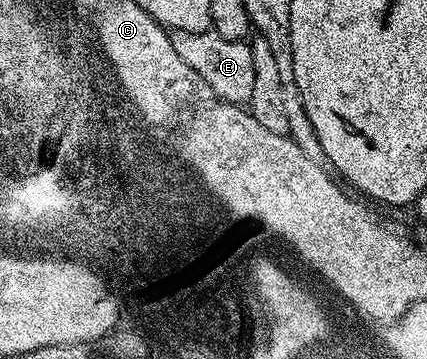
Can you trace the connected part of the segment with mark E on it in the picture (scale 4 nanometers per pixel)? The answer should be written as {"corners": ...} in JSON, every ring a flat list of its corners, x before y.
{"corners":[[214,31,206,33,177,33,171,34,174,51,179,57,194,67,201,82,213,93,213,98,229,105,243,106,250,99,250,91,254,89,254,55,248,41,231,41,222,39]]}

